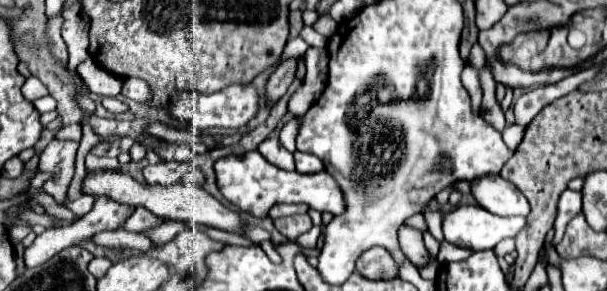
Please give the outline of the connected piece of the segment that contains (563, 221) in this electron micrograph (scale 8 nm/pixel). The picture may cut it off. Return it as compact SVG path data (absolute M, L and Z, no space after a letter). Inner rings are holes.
M566 189L560 197L560 203L558 203L558 217L556 217L556 223L554 223L554 247L560 243L560 239L564 237L564 231L566 231L566 225L570 223L570 219L582 211L582 193L578 191L570 191Z

